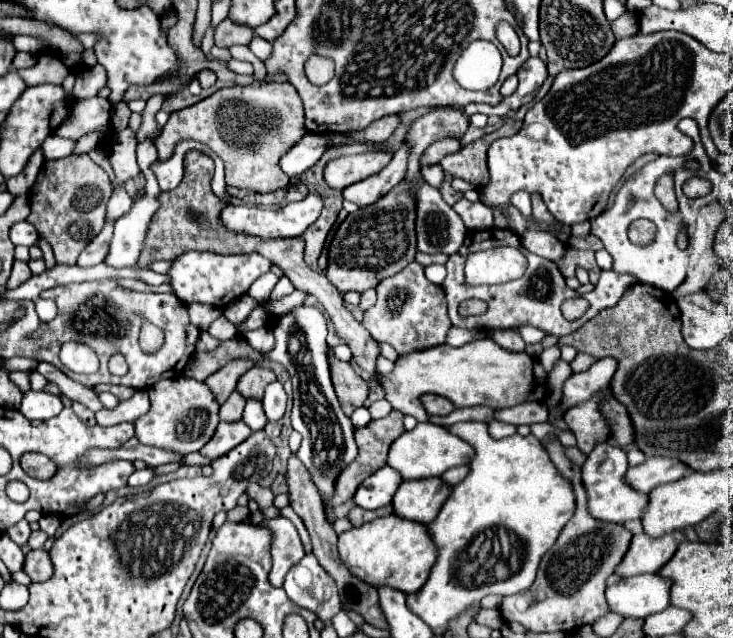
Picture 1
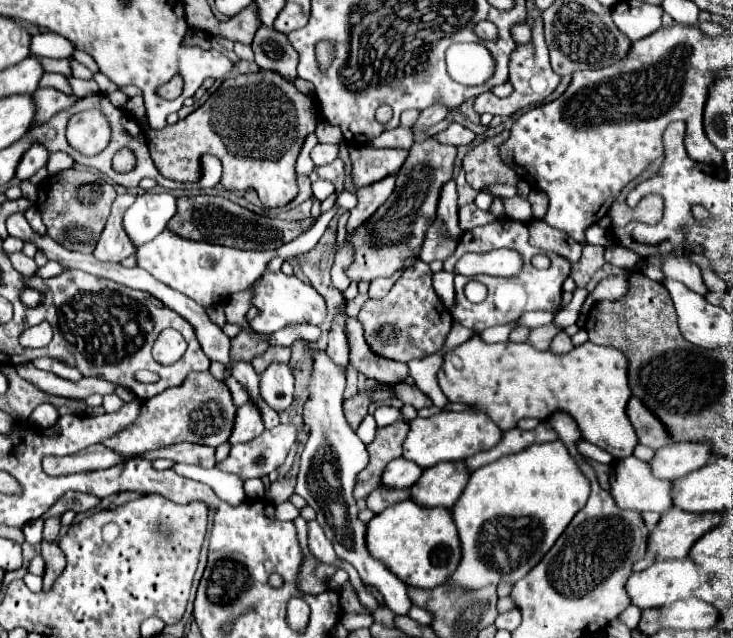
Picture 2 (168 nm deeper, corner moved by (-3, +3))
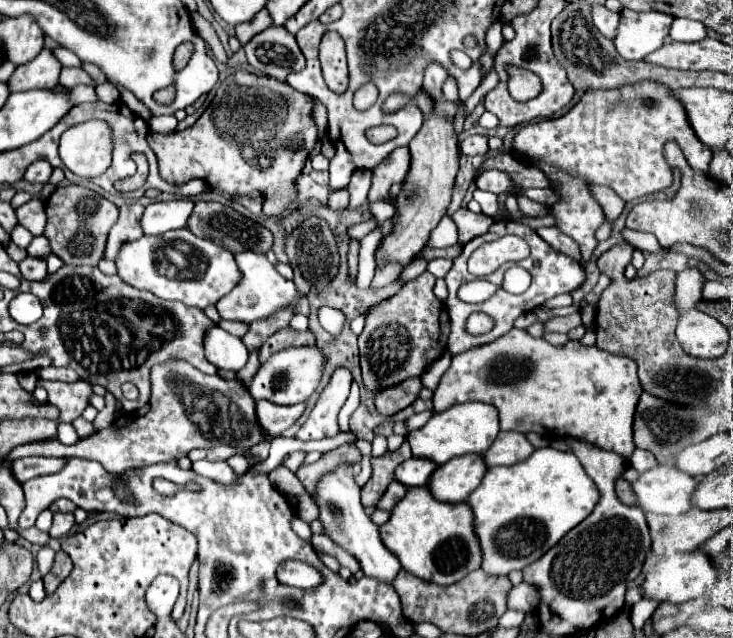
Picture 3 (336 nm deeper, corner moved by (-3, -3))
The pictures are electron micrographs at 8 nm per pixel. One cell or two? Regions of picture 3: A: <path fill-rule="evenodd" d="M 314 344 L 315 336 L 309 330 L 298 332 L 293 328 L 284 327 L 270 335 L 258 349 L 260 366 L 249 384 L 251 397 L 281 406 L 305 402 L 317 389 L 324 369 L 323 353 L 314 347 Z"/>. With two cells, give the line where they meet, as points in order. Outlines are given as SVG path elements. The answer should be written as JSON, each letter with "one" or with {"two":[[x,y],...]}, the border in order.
{"A":{"two":[[313,345],[285,347],[274,352],[260,364]]}}

